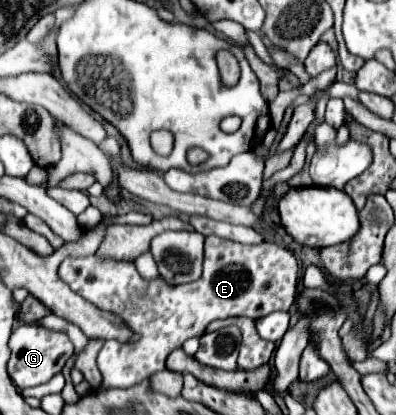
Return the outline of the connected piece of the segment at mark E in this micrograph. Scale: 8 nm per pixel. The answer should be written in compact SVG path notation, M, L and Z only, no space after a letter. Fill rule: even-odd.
M206 237L202 277L186 285L172 287L162 277L156 277L150 281L142 279L132 261L102 257L98 253L92 253L86 257L66 257L60 263L58 275L74 293L78 293L80 297L96 305L98 309L120 317L134 333L142 335L140 343L132 343L128 352L120 348L119 344L111 344L111 340L108 340L97 356L97 366L102 373L102 385L104 387L128 387L128 385L134 385L138 381L152 377L158 371L164 371L166 369L164 361L170 355L170 351L182 347L186 339L202 335L206 327L216 319L228 319L228 317L238 317L238 315L260 319L272 311L288 311L296 297L298 261L288 249L276 243L242 245L234 241L220 241L220 237Z

